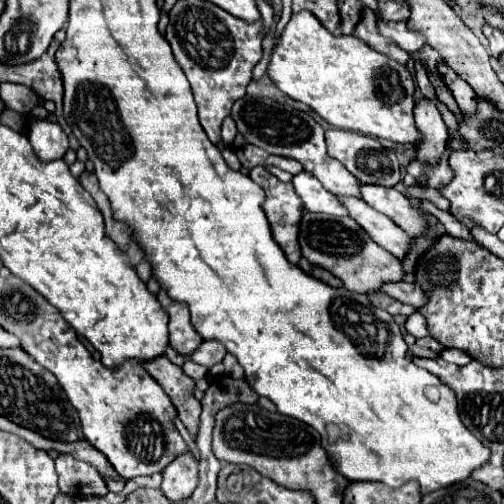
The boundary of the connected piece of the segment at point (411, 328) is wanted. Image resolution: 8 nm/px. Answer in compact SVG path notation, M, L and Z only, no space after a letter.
M415 312L415 314L411 314L411 316L407 318L405 328L407 328L407 332L409 332L409 334L413 334L415 338L429 336L429 330L427 330L427 320L425 320L419 312Z

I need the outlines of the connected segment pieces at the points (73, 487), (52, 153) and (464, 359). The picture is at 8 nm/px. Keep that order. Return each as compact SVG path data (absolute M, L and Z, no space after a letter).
M59 454L55 464L57 464L61 492L75 498L105 496L109 492L101 474L91 464L77 460L71 454Z
M35 120L29 126L29 142L35 148L37 156L47 160L59 160L69 150L67 134L61 130L59 124L49 120Z
M445 348L445 350L441 352L441 356L443 356L447 362L459 364L459 366L463 366L463 364L467 364L467 362L471 360L471 356L469 356L467 352L463 352L463 350L449 350L449 348Z

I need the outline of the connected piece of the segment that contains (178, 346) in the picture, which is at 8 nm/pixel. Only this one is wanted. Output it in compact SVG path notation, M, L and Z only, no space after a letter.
M163 288L159 290L157 298L159 298L161 306L171 316L171 320L169 320L169 342L171 342L171 348L175 348L183 356L189 356L203 342L203 338L191 326L187 306L183 302L171 300Z

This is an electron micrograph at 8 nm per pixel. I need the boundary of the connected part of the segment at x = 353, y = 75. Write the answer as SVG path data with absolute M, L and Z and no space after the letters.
M305 10L293 14L289 24L285 26L279 46L273 48L267 74L281 92L311 106L323 120L327 120L335 128L361 132L373 138L385 138L397 144L421 142L421 134L413 120L415 86L411 72L403 64L391 60L389 56L383 56L355 36L333 36L313 14L307 14Z

